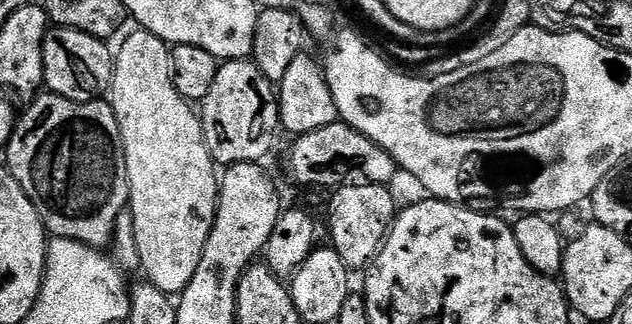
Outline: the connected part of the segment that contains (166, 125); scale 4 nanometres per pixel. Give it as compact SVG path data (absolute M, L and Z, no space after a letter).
M134 29L134 32L122 43L122 48L114 55L114 79L110 82L108 92L109 102L112 104L120 133L122 134L122 148L126 158L126 168L128 169L128 181L130 182L130 202L128 210L134 218L134 228L136 229L136 249L138 250L138 263L146 270L145 278L156 289L160 289L165 295L178 297L188 286L196 267L200 263L200 257L204 252L205 242L208 241L209 231L213 227L214 215L217 213L219 176L215 173L216 164L210 156L210 150L206 147L206 138L202 132L202 121L199 112L187 100L180 97L180 93L174 87L174 79L170 76L170 53L171 48L160 37L156 37L150 31Z

